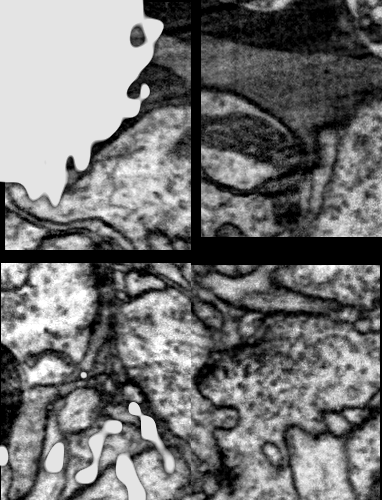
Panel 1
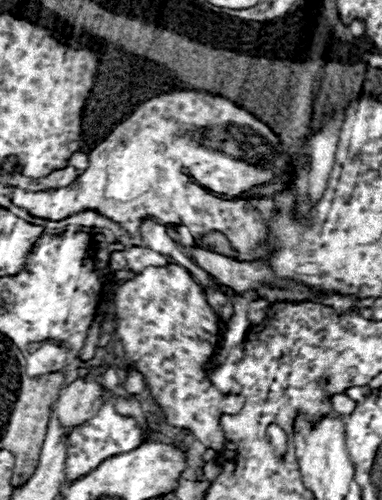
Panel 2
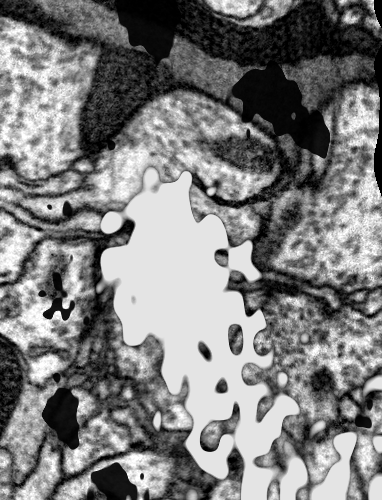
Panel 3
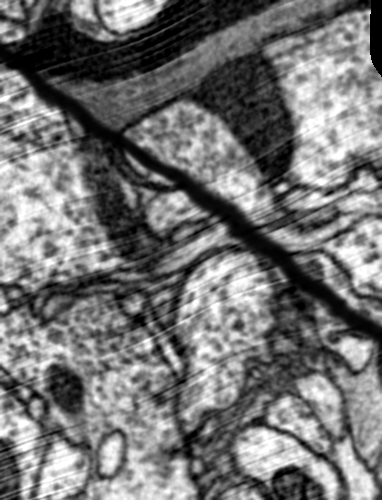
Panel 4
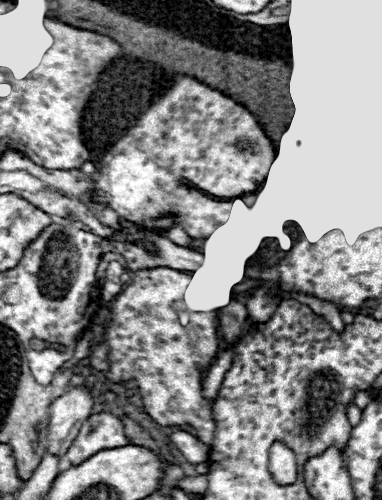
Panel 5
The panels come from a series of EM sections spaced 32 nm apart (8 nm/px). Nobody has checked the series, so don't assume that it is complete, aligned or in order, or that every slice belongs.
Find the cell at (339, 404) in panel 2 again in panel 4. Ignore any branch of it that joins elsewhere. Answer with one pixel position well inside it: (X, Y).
(35, 410)

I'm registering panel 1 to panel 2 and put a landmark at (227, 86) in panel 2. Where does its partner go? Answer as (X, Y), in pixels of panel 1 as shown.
(237, 78)

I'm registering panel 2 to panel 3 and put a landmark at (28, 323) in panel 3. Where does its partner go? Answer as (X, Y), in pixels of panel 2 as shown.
(26, 316)

